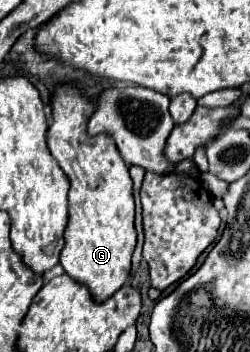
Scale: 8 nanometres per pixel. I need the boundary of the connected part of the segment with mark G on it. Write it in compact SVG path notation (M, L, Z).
M60 87L54 93L54 103L52 103L54 123L48 129L48 147L52 157L58 161L58 165L70 179L70 217L68 217L68 227L64 231L66 245L60 255L60 265L74 281L86 285L94 301L100 303L112 297L130 277L130 257L136 245L136 229L134 229L132 179L128 167L108 135L96 135L96 137L86 135L86 121L90 113L92 113L92 103L84 99L78 89Z

